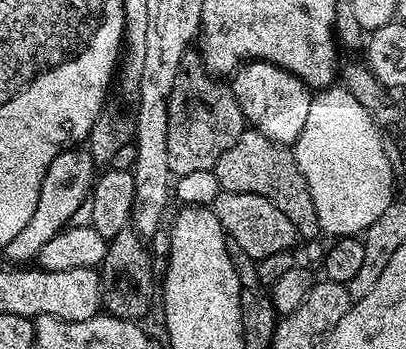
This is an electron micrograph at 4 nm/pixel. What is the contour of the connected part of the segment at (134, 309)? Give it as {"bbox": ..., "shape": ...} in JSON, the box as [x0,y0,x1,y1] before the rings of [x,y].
{"bbox":[100,228,156,320],"shape":[[[133,228],[121,230],[115,238],[106,244],[106,255],[100,267],[102,279],[102,304],[105,313],[112,318],[142,320],[156,302],[156,278],[154,266],[150,263],[147,243],[141,234]]]}

